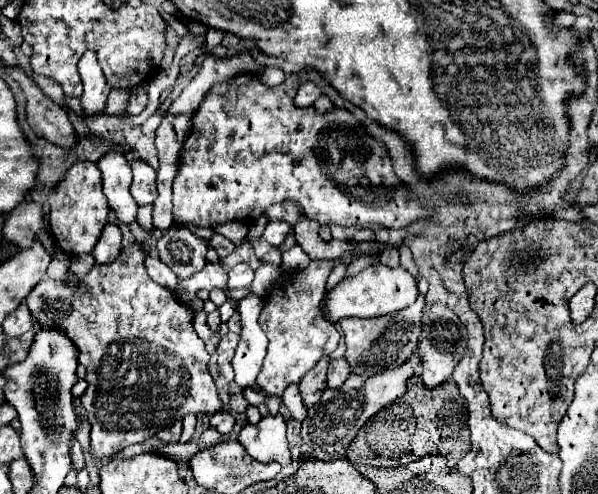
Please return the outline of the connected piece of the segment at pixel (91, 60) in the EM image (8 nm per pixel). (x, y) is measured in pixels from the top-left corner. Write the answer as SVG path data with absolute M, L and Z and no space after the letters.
M90 50L85 52L78 62L78 71L80 78L82 78L82 84L84 84L82 108L84 108L86 116L96 116L98 112L104 110L106 96L110 92L104 72L98 64L97 54L90 52Z

